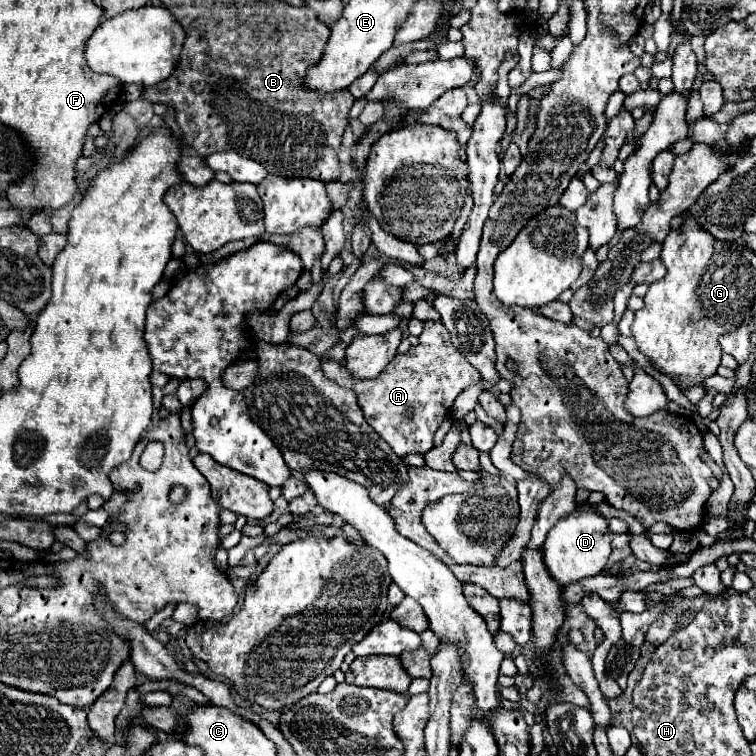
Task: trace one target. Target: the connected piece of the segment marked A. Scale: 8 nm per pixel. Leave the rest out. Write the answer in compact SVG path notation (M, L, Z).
M440 320L424 322L424 332L418 336L418 340L418 346L412 346L406 354L396 354L382 374L370 382L354 382L342 364L332 360L322 362L326 378L356 392L366 422L390 444L398 456L426 454L434 446L434 432L450 416L456 396L482 380L478 370L474 370L474 366L470 366L454 348L450 334Z

